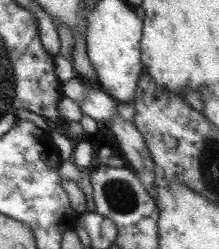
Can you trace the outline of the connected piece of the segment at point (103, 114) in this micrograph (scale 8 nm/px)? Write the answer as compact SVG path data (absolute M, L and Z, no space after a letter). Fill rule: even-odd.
M81 80L84 86L84 99L79 102L81 115L88 115L94 121L109 121L116 112L117 101L94 83Z

